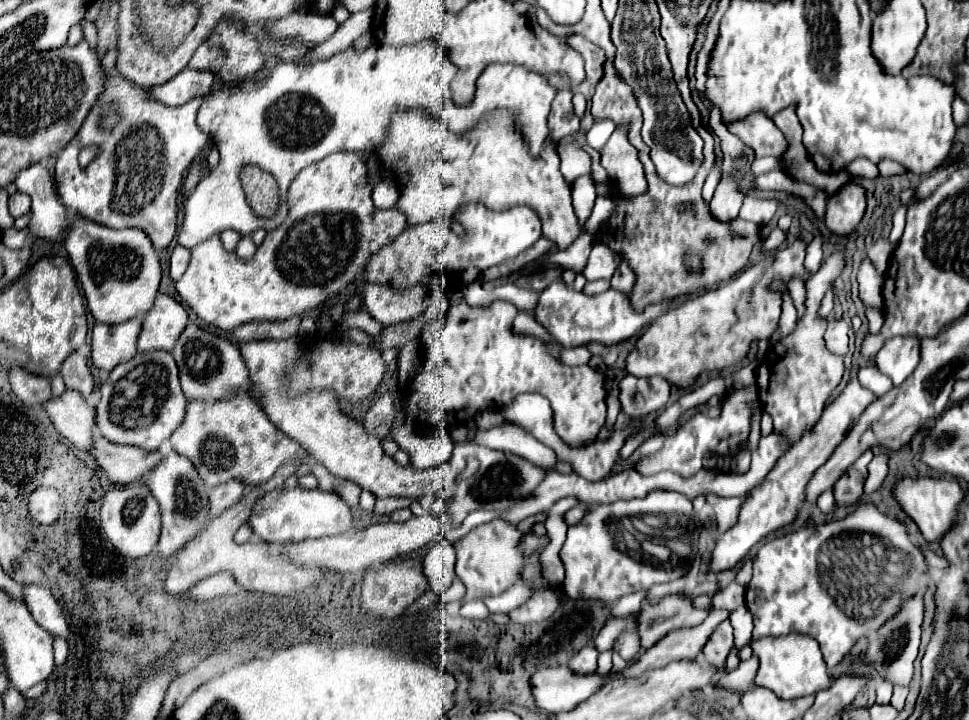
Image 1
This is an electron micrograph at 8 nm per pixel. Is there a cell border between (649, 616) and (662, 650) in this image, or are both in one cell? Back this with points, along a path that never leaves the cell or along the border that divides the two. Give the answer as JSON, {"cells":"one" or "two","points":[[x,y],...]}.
{"cells":"two","points":[[645,649],[651,648],[658,640],[661,640],[666,634],[674,630],[702,624],[709,616],[710,610]]}

